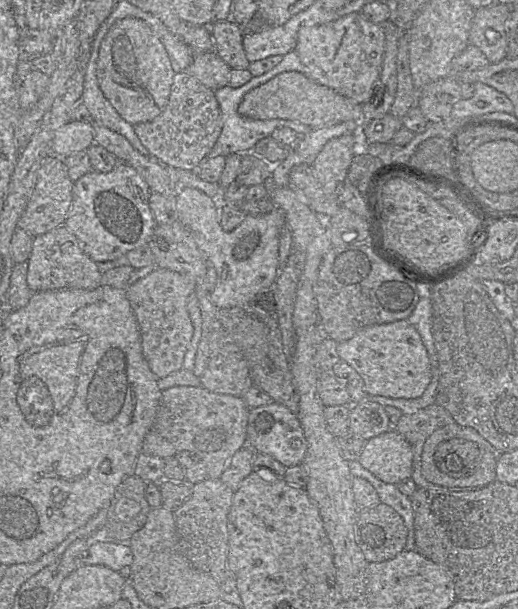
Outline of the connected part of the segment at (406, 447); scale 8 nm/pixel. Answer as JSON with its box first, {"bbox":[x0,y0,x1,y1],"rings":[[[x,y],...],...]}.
{"bbox":[358,429,411,485],"rings":[[[394,429],[367,440],[358,462],[377,479],[397,485],[411,478],[411,446]]]}

